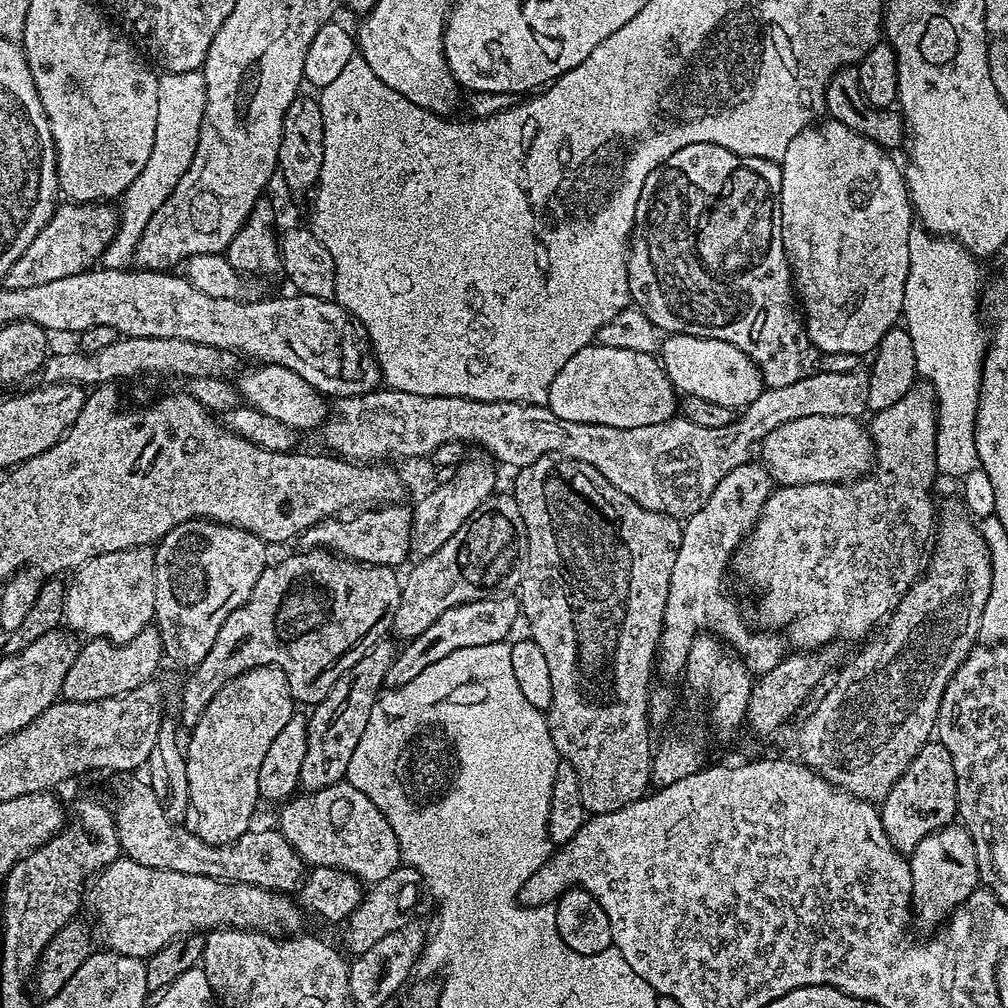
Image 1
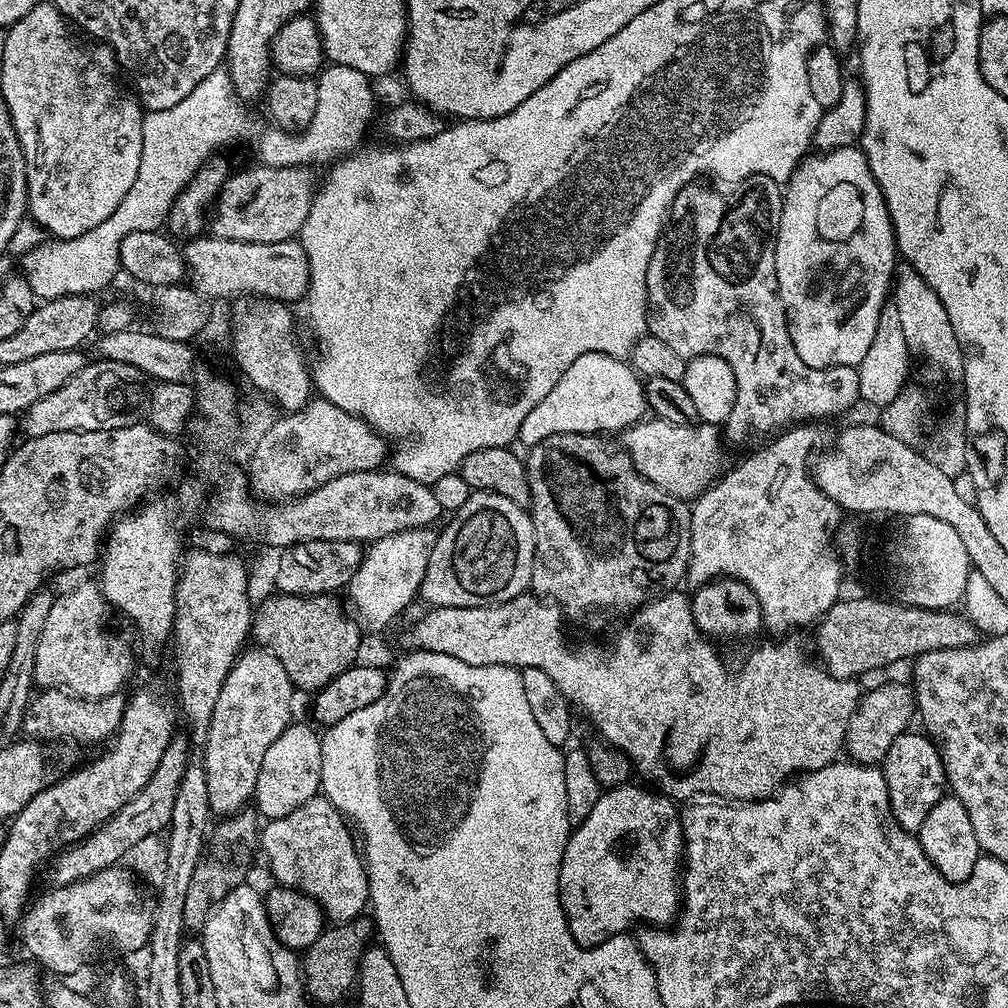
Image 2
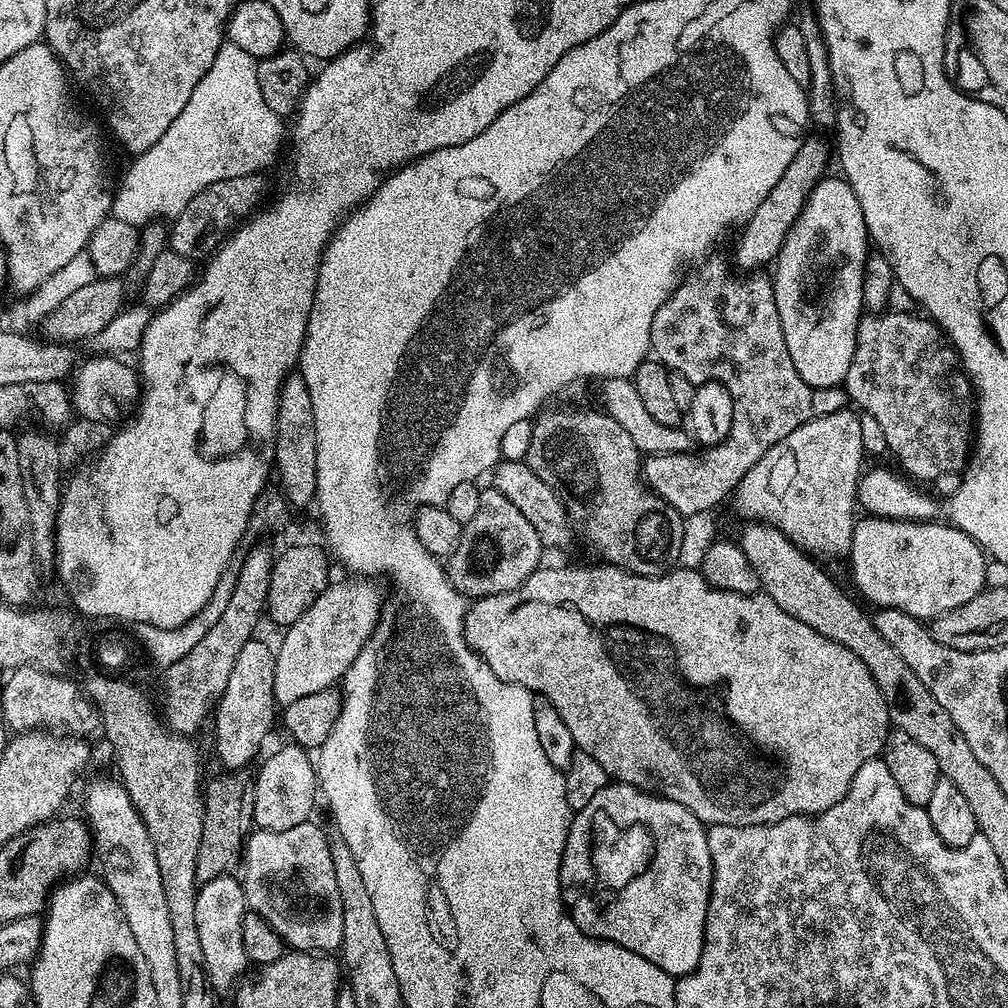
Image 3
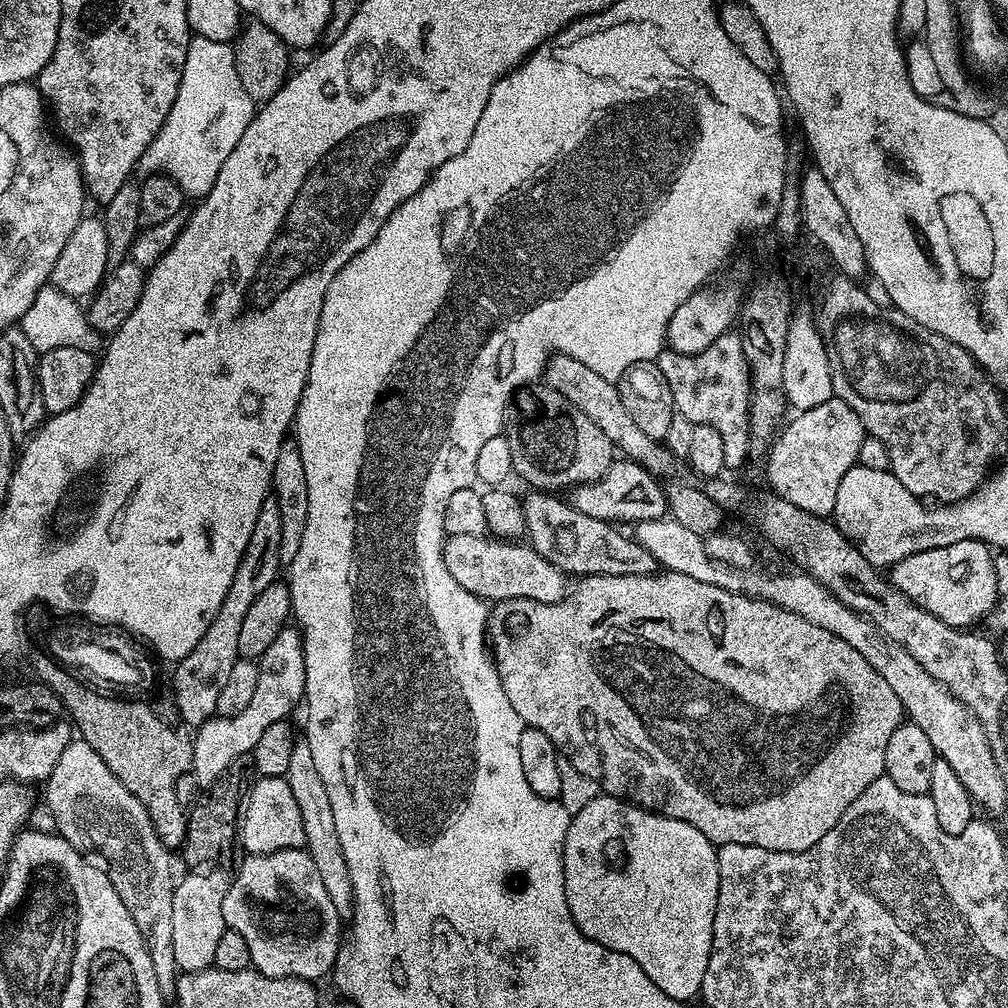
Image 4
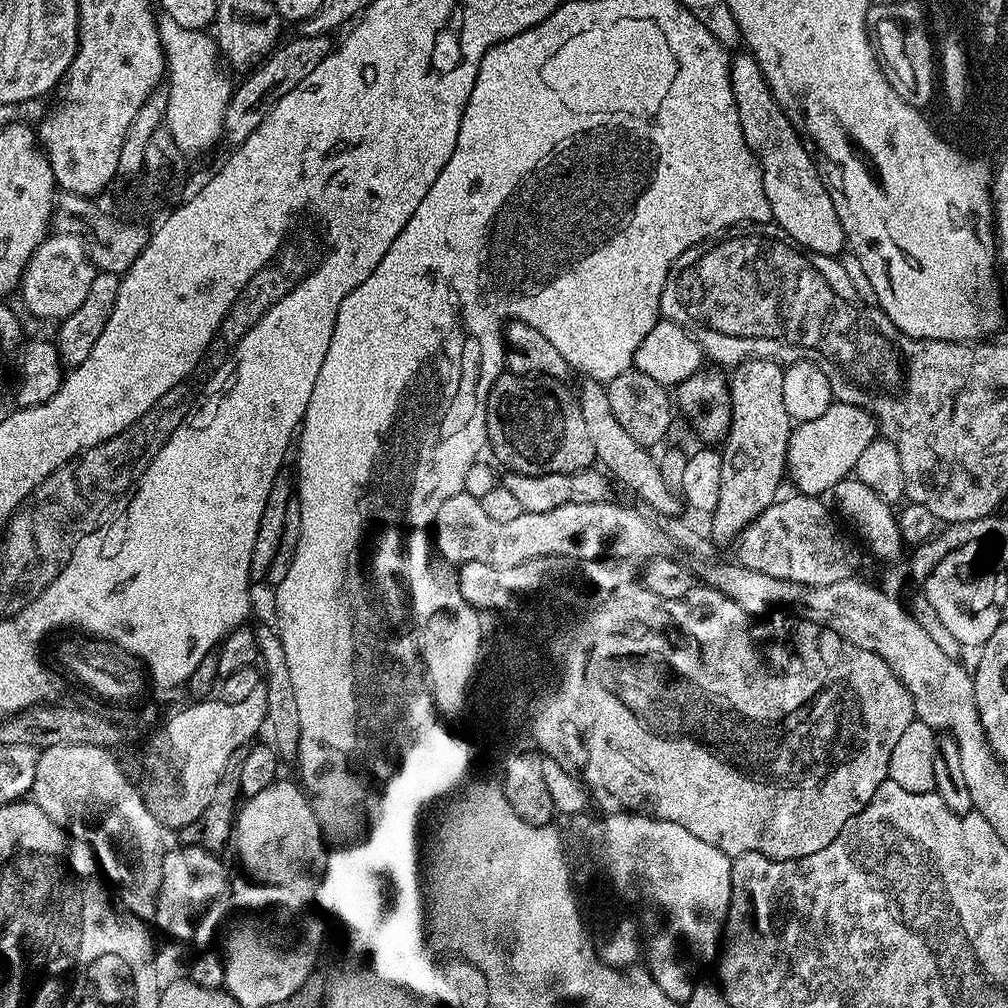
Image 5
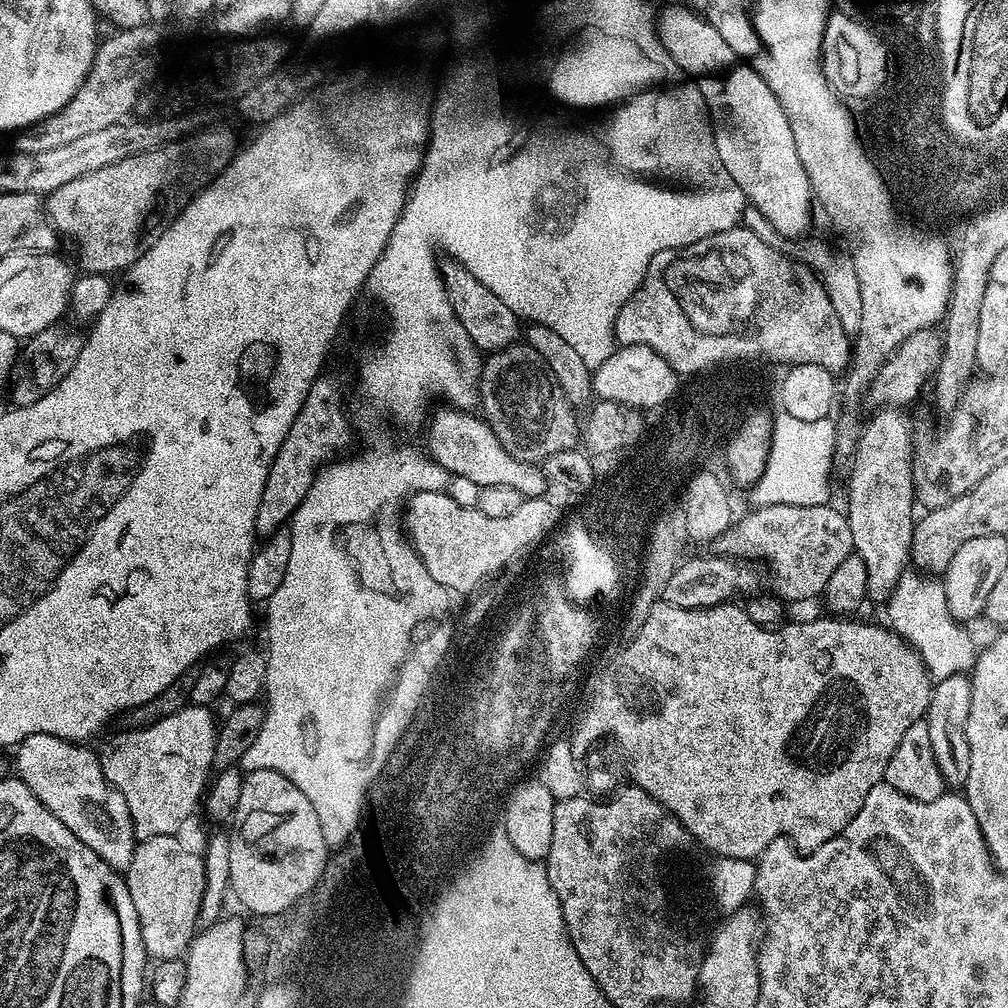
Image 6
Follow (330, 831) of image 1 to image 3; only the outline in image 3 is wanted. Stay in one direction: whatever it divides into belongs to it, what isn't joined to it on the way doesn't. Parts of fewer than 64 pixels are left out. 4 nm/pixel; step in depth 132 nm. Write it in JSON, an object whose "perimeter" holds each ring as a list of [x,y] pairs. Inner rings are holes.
{"perimeter":[[[315,822],[290,826],[290,830],[266,830],[261,828],[253,831],[247,837],[242,857],[242,887],[244,890],[244,903],[247,911],[256,912],[265,923],[276,932],[280,939],[289,949],[297,952],[308,952],[313,954],[332,954],[339,949],[342,942],[342,904],[338,898],[338,884],[334,882],[334,862],[332,861],[332,849],[329,837],[324,837],[324,832]]]}

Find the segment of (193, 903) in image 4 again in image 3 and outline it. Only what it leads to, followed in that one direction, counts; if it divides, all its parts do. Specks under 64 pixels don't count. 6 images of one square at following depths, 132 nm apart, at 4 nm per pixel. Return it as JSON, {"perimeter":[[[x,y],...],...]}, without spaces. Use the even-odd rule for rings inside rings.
{"perimeter":[[[235,875],[205,880],[196,889],[195,921],[199,941],[202,944],[204,972],[213,989],[228,988],[233,983],[232,988],[244,976],[242,975],[244,967],[249,967],[250,961],[246,950],[243,948],[242,936],[245,911],[244,890],[241,881]]]}

